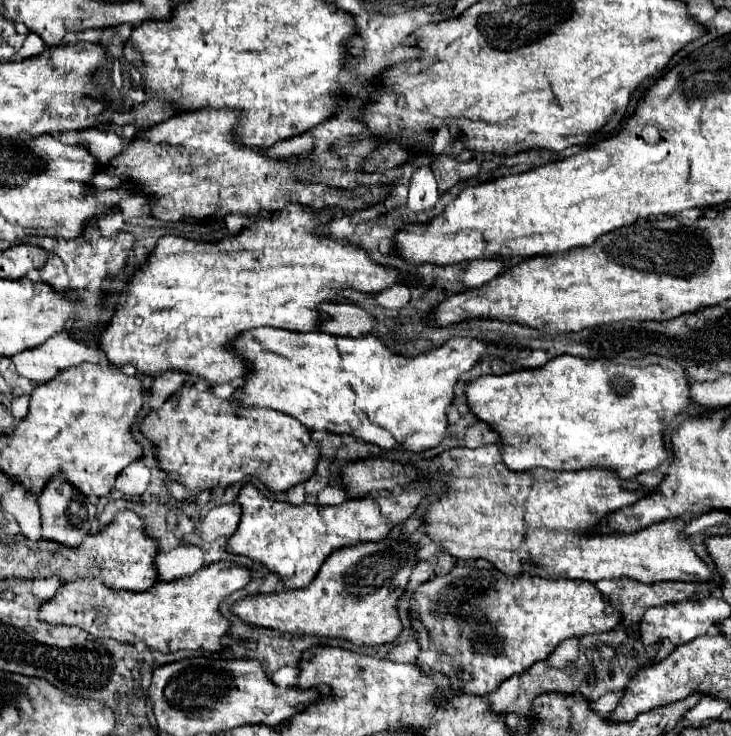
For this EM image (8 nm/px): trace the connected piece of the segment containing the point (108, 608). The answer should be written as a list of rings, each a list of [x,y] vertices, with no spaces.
[[[213,562],[209,566],[203,566],[199,572],[171,580],[171,582],[155,582],[145,592],[115,592],[107,586],[103,586],[97,580],[91,578],[79,578],[65,582],[57,594],[47,600],[39,610],[39,620],[47,624],[59,624],[59,626],[79,626],[85,632],[89,632],[95,638],[115,638],[119,642],[137,644],[143,642],[147,648],[159,650],[163,654],[177,652],[177,650],[205,650],[205,652],[221,652],[221,638],[229,630],[229,620],[219,614],[219,602],[225,600],[235,590],[241,590],[251,580],[249,570],[243,566],[237,566],[233,562]]]

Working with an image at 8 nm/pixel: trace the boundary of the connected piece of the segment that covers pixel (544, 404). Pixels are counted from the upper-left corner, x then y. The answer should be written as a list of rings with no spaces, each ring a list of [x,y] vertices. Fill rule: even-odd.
[[[565,354],[549,360],[541,368],[475,378],[467,384],[465,396],[473,416],[499,434],[503,446],[501,458],[509,470],[607,468],[617,472],[621,480],[633,480],[641,472],[655,470],[669,460],[669,454],[663,448],[663,430],[689,406],[689,384],[683,368],[667,358],[663,366],[623,366],[605,358],[585,360]]]

